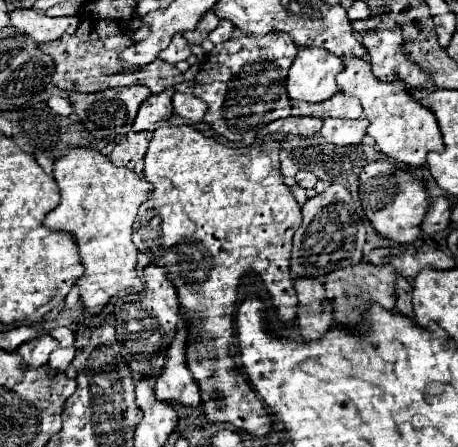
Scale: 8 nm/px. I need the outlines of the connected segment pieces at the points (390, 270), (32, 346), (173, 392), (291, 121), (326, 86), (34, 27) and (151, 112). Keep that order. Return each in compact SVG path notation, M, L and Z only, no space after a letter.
M358 263L356 267L342 267L340 271L328 273L324 277L324 285L328 299L334 303L334 323L360 329L360 315L366 311L368 303L378 303L386 309L394 309L394 279L396 271L390 263Z
M40 335L28 343L22 343L18 347L18 353L22 355L22 359L28 367L40 367L40 365L48 363L48 355L58 347L60 347L60 343L54 337Z
M182 321L172 345L166 349L162 373L156 377L154 393L156 399L168 403L182 403L190 407L198 407L200 403L200 387L194 381L188 363L186 363L186 341L188 341L188 323Z
M286 117L286 119L276 119L276 123L268 123L268 127L264 127L260 135L268 135L274 131L294 133L294 135L312 135L320 131L320 127L322 127L322 119L316 119L316 117Z
M320 47L298 49L298 55L288 71L286 89L290 99L318 103L330 99L336 87L336 75L344 69L340 57Z
M14 9L10 13L10 25L20 33L42 41L60 39L64 33L74 33L78 29L78 17L48 17L34 9Z
M166 89L158 95L150 95L140 105L140 111L136 115L132 131L152 131L156 127L156 123L168 119L174 113L172 95L174 95L174 89Z

